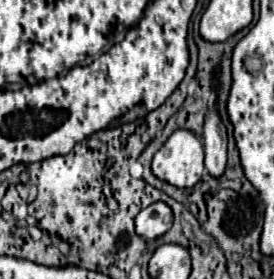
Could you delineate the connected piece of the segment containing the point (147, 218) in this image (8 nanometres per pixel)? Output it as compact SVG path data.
M154 202L136 216L136 234L144 240L156 240L172 226L172 210L164 202Z

